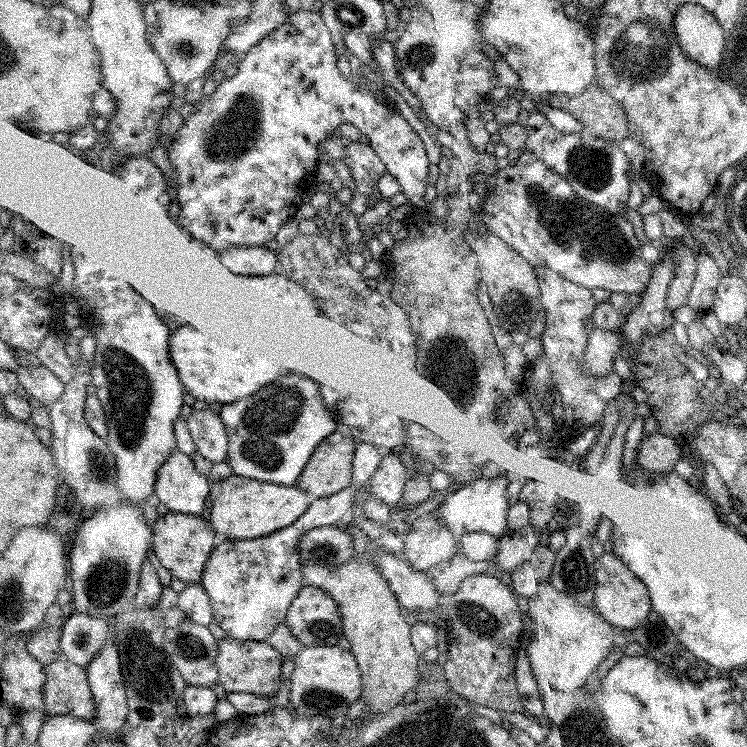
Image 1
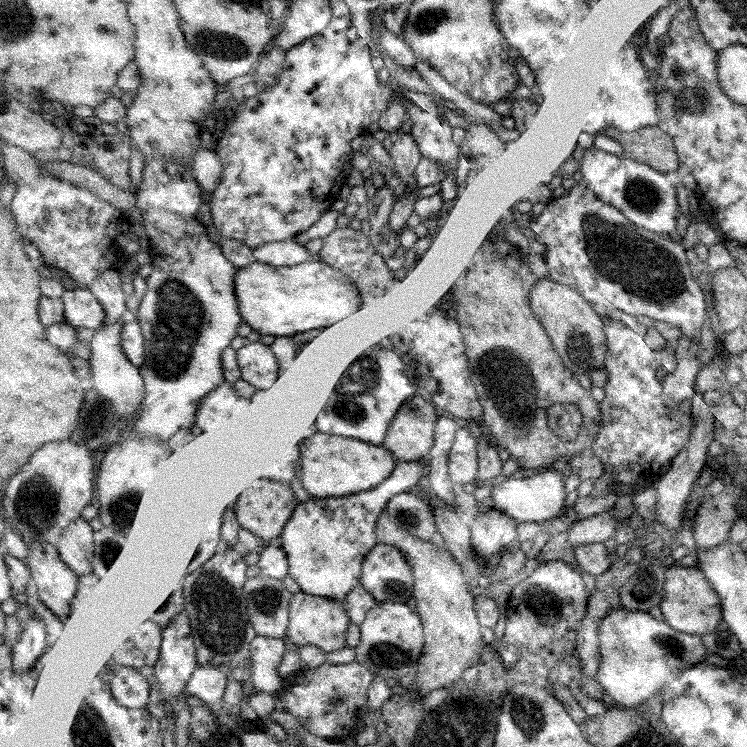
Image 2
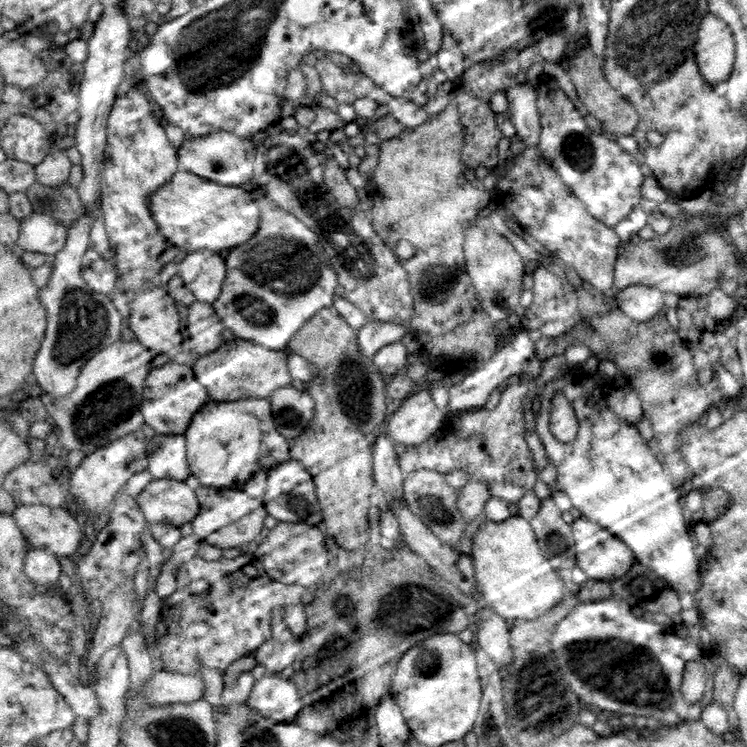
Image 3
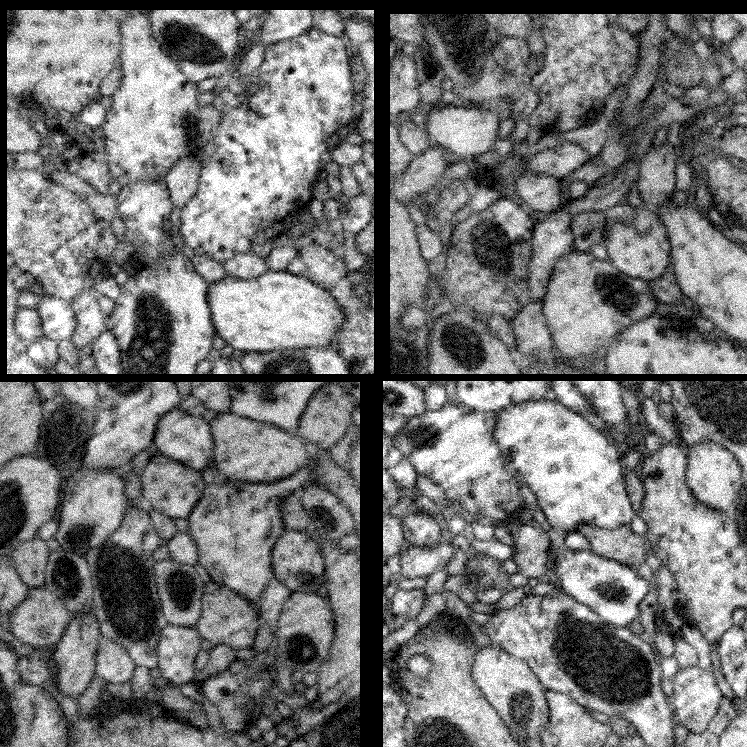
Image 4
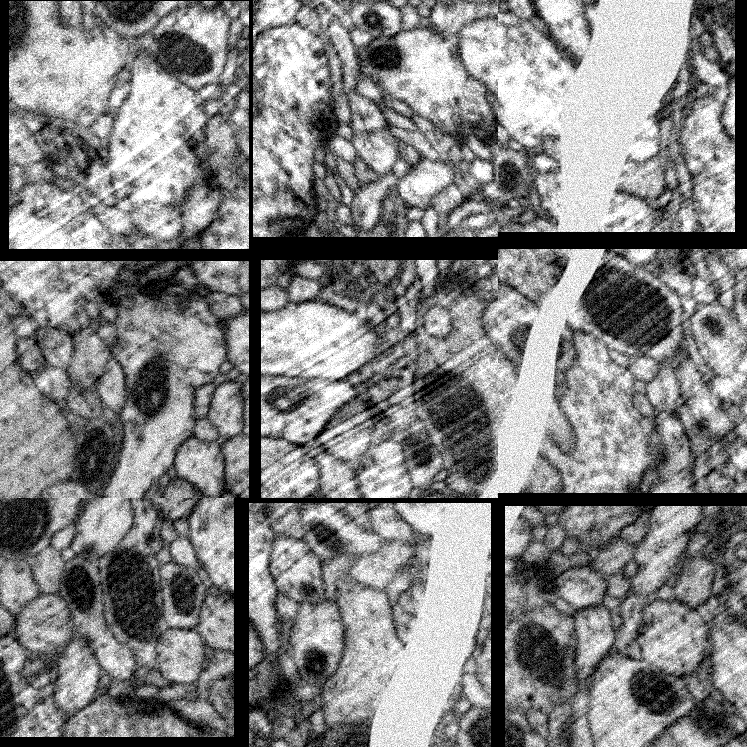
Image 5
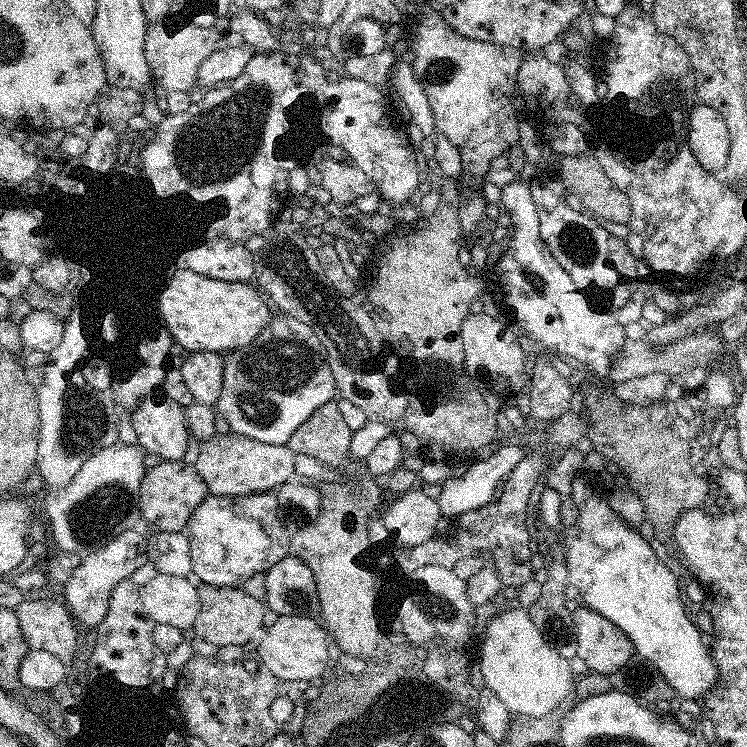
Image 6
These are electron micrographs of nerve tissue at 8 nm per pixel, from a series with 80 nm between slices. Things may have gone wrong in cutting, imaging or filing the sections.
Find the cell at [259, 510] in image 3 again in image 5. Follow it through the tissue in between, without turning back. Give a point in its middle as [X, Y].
[223, 623]

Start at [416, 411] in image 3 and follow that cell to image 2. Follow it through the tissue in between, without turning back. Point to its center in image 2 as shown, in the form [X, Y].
[492, 531]

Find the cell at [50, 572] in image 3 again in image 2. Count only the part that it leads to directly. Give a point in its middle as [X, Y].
[132, 690]

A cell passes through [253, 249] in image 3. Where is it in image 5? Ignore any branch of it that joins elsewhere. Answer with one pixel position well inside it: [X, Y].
[299, 410]

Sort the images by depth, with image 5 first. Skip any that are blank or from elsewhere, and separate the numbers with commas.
5, 4, 2, 1, 6, 3

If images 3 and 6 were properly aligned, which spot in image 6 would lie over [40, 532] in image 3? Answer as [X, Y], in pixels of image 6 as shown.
[42, 630]

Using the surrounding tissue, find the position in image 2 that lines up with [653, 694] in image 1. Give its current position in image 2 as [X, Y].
[720, 698]

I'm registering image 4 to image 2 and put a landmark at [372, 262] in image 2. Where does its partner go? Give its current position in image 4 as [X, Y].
[344, 277]

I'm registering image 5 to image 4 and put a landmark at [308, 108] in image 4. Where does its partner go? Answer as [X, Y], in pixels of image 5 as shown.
[296, 103]

